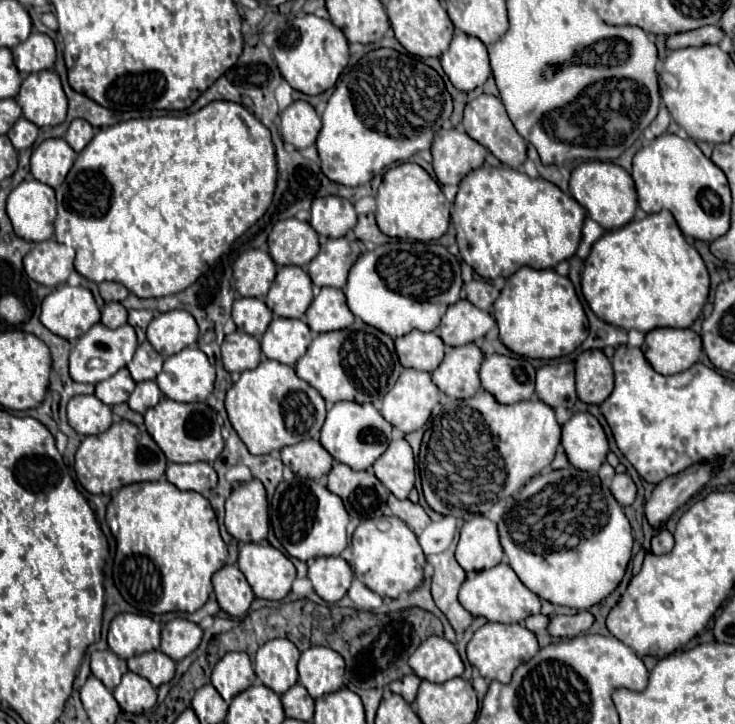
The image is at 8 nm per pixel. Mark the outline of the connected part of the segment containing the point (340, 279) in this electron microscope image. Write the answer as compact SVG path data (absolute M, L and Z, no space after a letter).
M326 239L320 245L320 253L308 265L308 275L312 283L318 287L344 287L350 267L364 251L366 247L358 239Z

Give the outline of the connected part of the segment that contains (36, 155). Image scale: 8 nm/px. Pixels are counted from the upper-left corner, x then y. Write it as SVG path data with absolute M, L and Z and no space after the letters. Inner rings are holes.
M46 139L34 149L30 157L30 171L38 181L58 187L68 175L74 159L76 153L64 139Z

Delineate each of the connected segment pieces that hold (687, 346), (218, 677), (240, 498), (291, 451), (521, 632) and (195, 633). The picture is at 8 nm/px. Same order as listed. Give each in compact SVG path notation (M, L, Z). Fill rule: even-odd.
M660 327L644 335L642 351L658 373L676 375L698 361L702 353L702 339L692 329Z
M242 651L226 653L212 669L212 685L226 703L230 703L234 695L248 689L254 683L256 683L256 673L252 661Z
M252 479L226 501L226 529L238 541L260 543L268 535L268 501L266 489L258 479Z
M306 439L304 443L284 447L282 449L282 461L296 475L308 477L308 479L320 479L334 465L332 455L322 447L320 441L314 441L314 439Z
M486 623L474 633L474 637L466 647L468 661L480 671L480 675L488 681L496 679L500 683L508 683L514 669L520 663L526 663L528 659L532 659L536 651L538 651L538 641L532 631L528 631L524 625L504 625L504 623Z
M172 619L162 629L160 651L166 653L170 659L180 661L200 645L200 639L202 639L200 625L188 619Z

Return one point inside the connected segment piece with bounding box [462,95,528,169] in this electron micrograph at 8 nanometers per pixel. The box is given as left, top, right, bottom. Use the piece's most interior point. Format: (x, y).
(485, 119)

